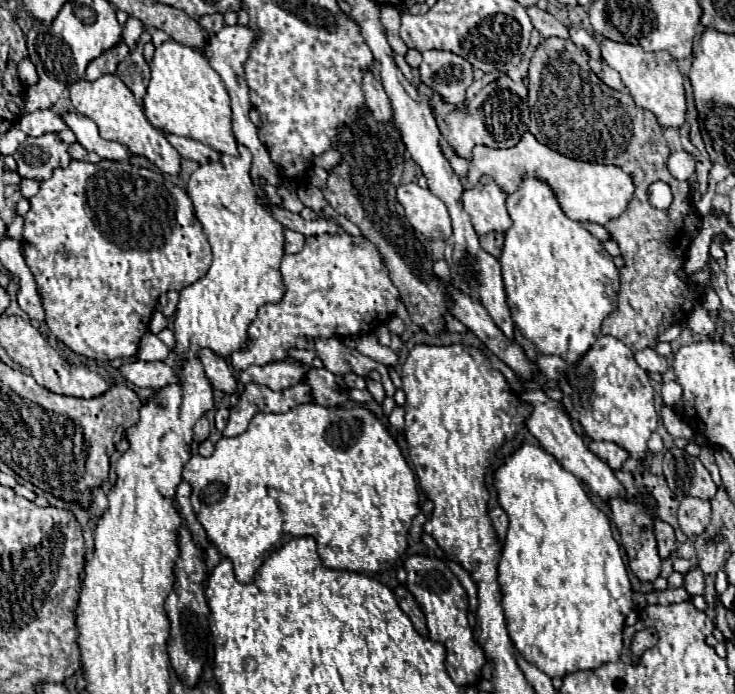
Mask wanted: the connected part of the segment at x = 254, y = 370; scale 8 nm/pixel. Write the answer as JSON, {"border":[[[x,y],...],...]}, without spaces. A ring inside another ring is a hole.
{"border":[[[283,360],[283,362],[265,364],[265,366],[249,366],[247,370],[243,370],[239,374],[239,380],[243,384],[255,382],[255,384],[263,384],[271,390],[283,390],[283,388],[297,384],[303,376],[305,376],[305,372],[297,362]]]}

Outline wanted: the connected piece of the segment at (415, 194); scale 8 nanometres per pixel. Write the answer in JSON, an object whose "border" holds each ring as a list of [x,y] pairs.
{"border":[[[401,184],[397,188],[397,200],[405,208],[405,216],[413,230],[427,240],[447,240],[451,234],[451,220],[443,200],[433,196],[419,184]]]}

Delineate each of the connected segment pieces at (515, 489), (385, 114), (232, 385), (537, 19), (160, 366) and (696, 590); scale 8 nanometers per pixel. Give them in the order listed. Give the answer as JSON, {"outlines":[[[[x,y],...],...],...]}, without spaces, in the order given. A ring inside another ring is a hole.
{"outlines":[[[[523,444],[513,456],[509,456],[505,460],[505,464],[495,472],[493,476],[493,484],[497,488],[499,494],[499,506],[507,512],[509,516],[509,530],[507,530],[507,538],[503,544],[503,554],[499,560],[499,588],[503,594],[501,606],[505,612],[505,620],[507,620],[507,632],[509,638],[513,640],[513,646],[517,648],[517,652],[533,666],[537,666],[541,672],[545,672],[549,678],[563,678],[571,672],[579,672],[579,670],[595,670],[603,664],[609,662],[617,662],[617,658],[621,656],[621,638],[623,638],[623,628],[625,628],[625,618],[631,612],[633,606],[633,590],[631,590],[631,582],[627,578],[627,568],[623,564],[621,558],[621,550],[619,544],[613,540],[611,534],[611,524],[607,520],[607,516],[593,504],[591,496],[587,494],[583,482],[579,478],[575,478],[571,472],[567,472],[545,448],[537,448],[531,444]]],[[[365,74],[365,78],[363,78],[363,90],[365,90],[365,98],[367,98],[367,108],[371,110],[373,118],[377,122],[391,120],[393,118],[391,100],[385,94],[383,86],[373,78],[373,74]]],[[[207,348],[199,352],[199,358],[201,358],[201,364],[205,366],[205,374],[211,380],[213,388],[217,388],[217,390],[221,390],[225,394],[233,394],[237,390],[237,380],[233,376],[231,368],[227,366],[225,358],[213,354]]],[[[531,6],[527,8],[527,14],[535,26],[535,30],[543,36],[543,38],[551,38],[551,36],[557,36],[557,38],[569,38],[569,30],[567,26],[563,26],[555,16],[551,16],[549,12],[537,8],[537,6]]],[[[135,360],[129,364],[123,364],[119,368],[121,376],[135,384],[135,386],[143,386],[143,388],[151,388],[151,390],[159,390],[167,384],[177,382],[177,374],[173,368],[169,368],[165,362],[143,362],[143,360]]],[[[695,566],[685,574],[685,590],[695,596],[695,594],[703,594],[705,590],[705,582],[703,582],[703,572]]]]}

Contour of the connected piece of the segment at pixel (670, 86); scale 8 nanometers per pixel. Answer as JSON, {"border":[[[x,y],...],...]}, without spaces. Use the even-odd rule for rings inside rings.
{"border":[[[609,40],[601,42],[601,52],[603,60],[619,72],[623,84],[627,86],[639,108],[653,112],[663,128],[681,128],[685,124],[687,104],[683,90],[683,74],[679,72],[677,62],[671,58],[669,52],[645,52],[641,50],[641,46],[619,44]]]}

